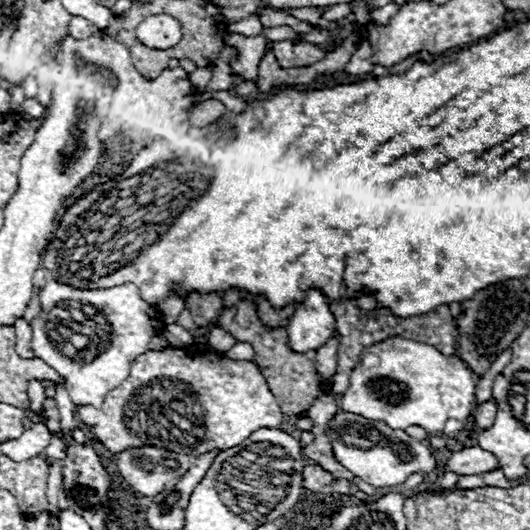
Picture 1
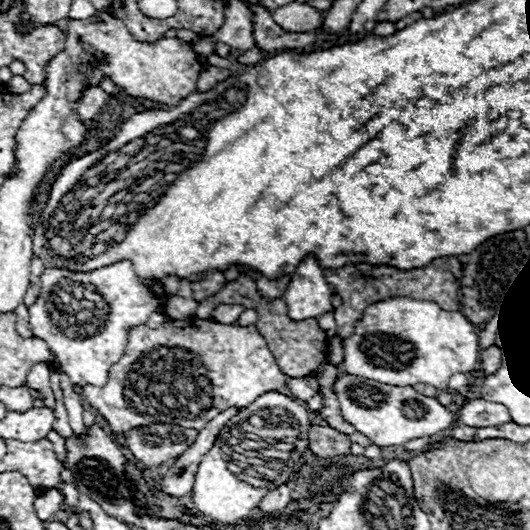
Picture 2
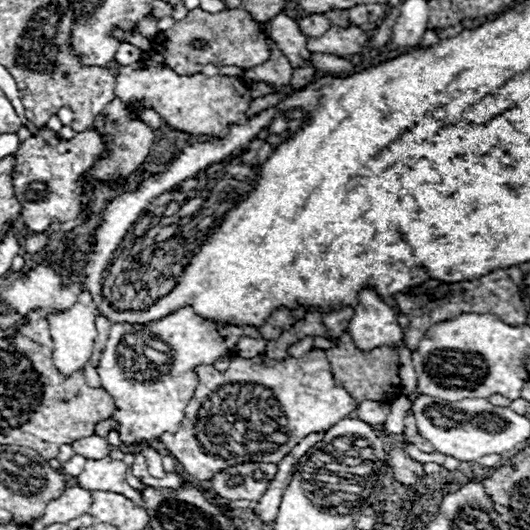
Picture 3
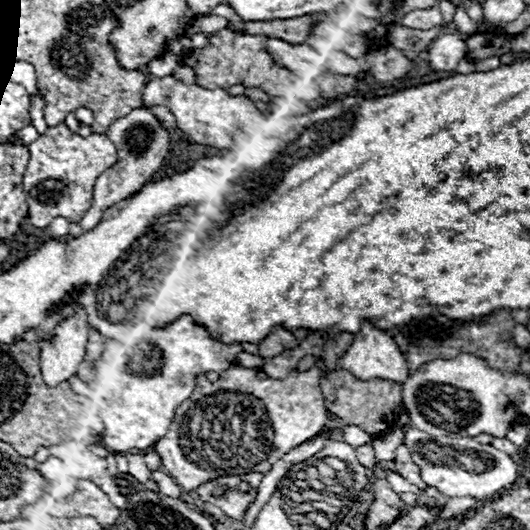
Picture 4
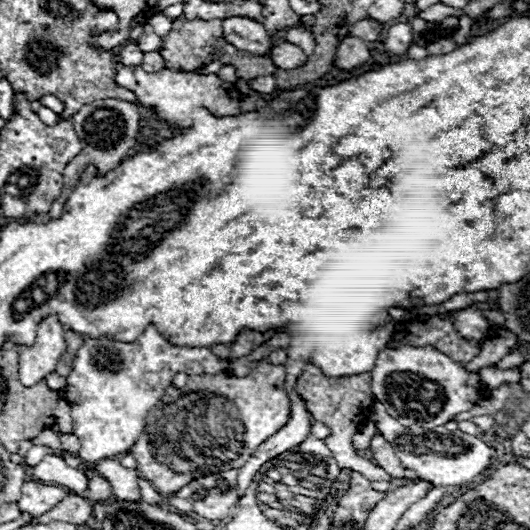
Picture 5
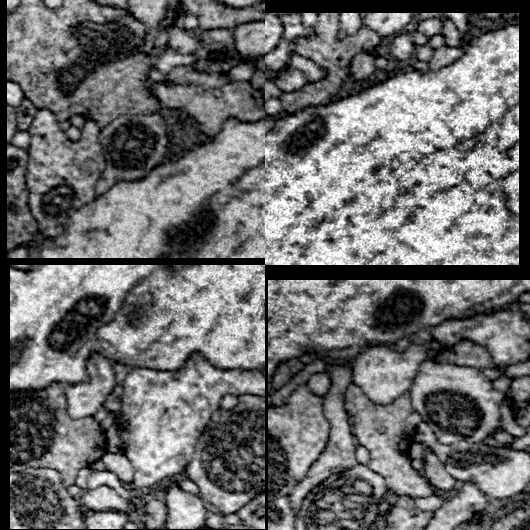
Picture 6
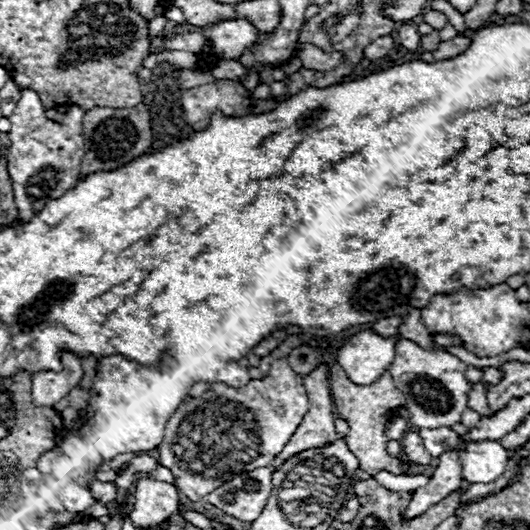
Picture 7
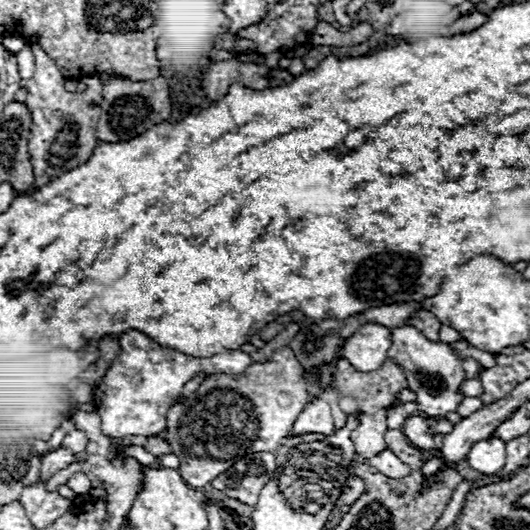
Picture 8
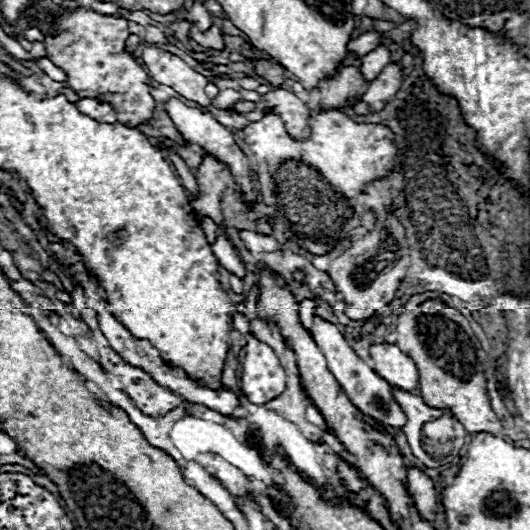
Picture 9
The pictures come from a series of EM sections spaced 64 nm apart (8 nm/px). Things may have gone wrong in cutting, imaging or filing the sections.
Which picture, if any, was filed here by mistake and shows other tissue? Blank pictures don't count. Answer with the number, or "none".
9

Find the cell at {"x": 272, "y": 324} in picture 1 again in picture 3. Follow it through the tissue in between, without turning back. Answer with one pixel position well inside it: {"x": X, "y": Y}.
{"x": 337, "y": 322}

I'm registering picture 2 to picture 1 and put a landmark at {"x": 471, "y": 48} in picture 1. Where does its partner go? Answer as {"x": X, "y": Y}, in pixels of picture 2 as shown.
{"x": 469, "y": 6}

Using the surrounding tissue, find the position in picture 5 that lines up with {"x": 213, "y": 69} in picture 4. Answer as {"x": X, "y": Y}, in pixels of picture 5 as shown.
{"x": 176, "y": 55}

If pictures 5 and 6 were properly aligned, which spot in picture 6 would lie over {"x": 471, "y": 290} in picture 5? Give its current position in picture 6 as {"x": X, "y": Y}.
{"x": 505, "y": 302}

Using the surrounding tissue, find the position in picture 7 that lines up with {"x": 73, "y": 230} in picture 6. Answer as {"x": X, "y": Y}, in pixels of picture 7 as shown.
{"x": 50, "y": 221}

